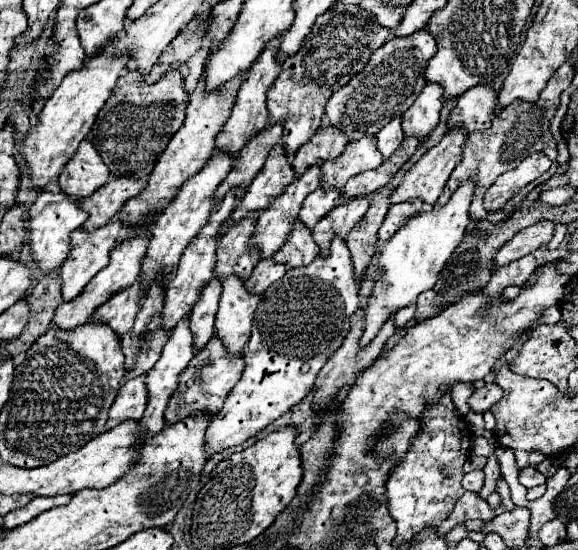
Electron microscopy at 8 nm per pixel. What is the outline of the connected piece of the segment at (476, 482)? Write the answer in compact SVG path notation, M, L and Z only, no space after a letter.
M472 471L472 473L466 473L464 479L462 479L462 487L466 491L472 491L472 493L480 493L484 485L484 471Z

